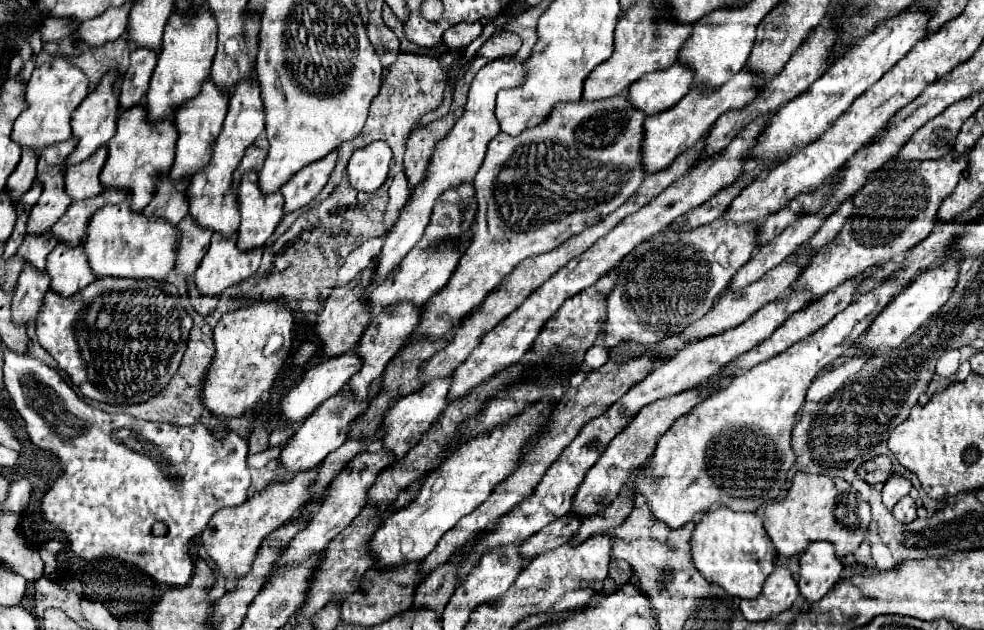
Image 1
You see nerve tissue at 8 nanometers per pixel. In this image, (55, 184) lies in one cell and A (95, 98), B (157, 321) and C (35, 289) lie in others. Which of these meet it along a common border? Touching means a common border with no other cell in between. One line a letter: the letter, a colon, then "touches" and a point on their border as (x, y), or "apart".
A: touches (70, 152)
B: apart
C: apart

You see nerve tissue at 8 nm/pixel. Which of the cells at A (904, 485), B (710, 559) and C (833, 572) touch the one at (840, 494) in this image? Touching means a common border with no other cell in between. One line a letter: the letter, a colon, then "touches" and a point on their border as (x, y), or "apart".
A: apart
B: touches (767, 533)
C: touches (826, 541)

